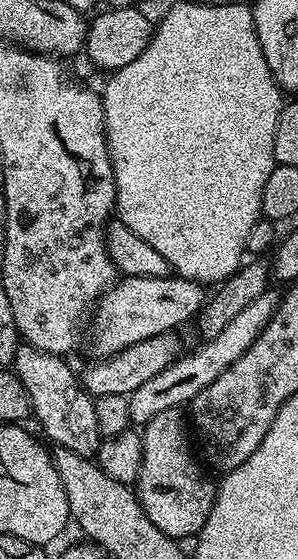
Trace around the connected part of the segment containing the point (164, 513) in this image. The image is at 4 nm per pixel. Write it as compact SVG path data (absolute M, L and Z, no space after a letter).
M180 408L165 409L163 413L157 413L142 428L142 451L140 453L139 474L137 480L137 498L143 507L149 521L153 523L169 538L183 541L186 535L198 536L200 528L203 527L209 515L209 509L215 500L216 488L211 487L203 480L203 471L195 464L191 451L187 448L187 431L185 426L185 415Z

